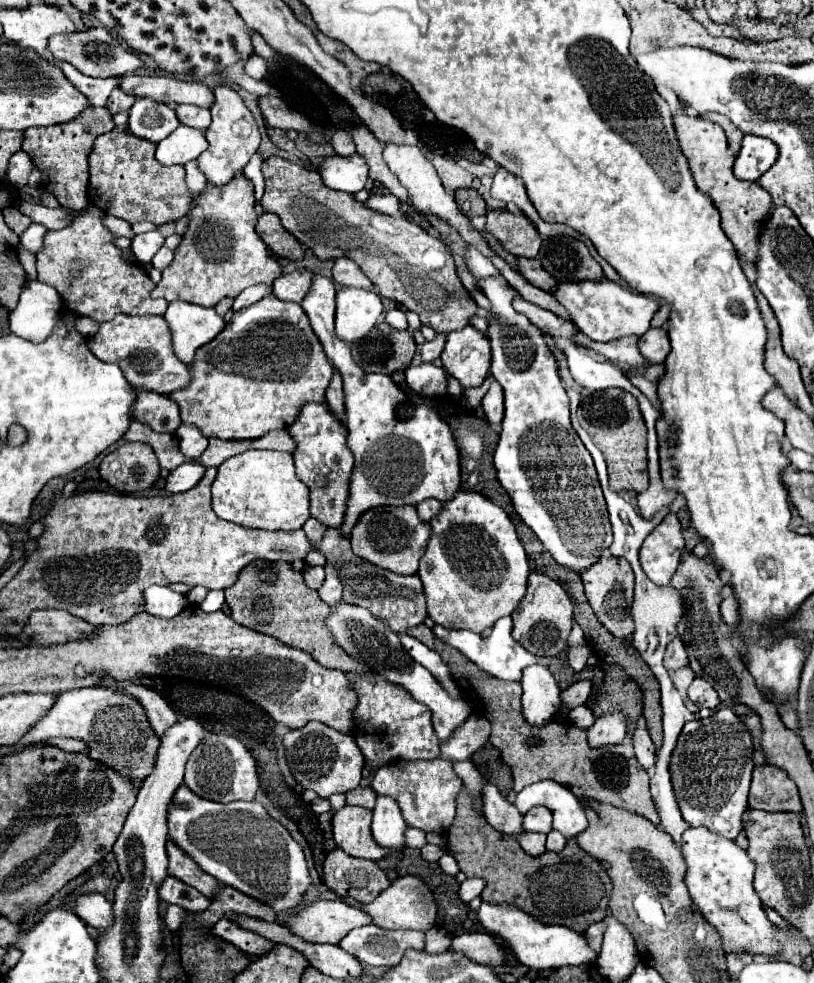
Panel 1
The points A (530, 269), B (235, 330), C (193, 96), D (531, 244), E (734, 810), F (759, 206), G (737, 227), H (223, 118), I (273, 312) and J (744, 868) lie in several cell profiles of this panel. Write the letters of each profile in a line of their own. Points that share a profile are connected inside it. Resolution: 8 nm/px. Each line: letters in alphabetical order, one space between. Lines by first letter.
A
B I
C
D
E
F G
H
J

